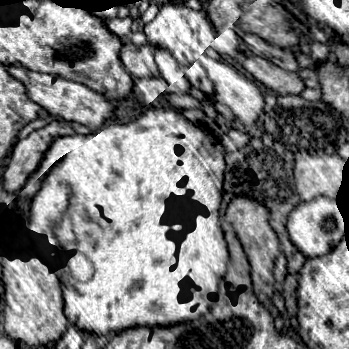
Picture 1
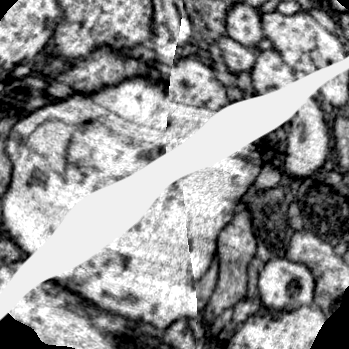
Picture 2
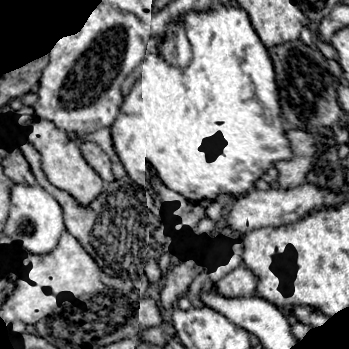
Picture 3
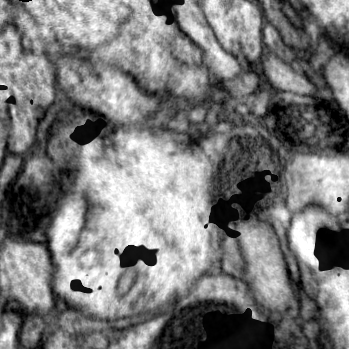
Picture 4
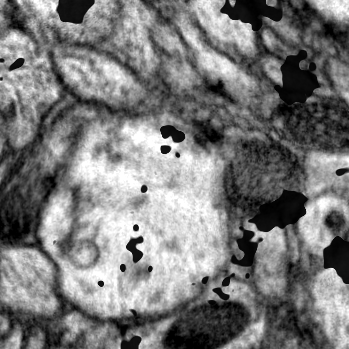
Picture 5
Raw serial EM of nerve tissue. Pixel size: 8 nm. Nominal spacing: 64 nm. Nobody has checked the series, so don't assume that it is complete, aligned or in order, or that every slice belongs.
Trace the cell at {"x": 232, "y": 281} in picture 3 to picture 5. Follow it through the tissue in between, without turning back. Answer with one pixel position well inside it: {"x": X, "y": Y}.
{"x": 166, "y": 37}

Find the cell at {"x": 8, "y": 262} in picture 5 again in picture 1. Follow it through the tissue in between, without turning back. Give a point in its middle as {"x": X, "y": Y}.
{"x": 38, "y": 314}

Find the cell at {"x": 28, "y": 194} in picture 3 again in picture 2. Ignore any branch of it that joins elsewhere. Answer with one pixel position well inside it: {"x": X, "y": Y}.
{"x": 283, "y": 285}

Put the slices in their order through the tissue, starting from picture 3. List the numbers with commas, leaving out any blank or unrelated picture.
3, 4, 5, 1, 2

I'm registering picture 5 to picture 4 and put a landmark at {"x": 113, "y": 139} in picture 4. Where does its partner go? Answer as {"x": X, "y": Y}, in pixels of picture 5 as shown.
{"x": 118, "y": 131}

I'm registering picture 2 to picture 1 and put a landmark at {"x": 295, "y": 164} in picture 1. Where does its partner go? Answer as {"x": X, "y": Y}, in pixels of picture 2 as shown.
{"x": 295, "y": 228}

